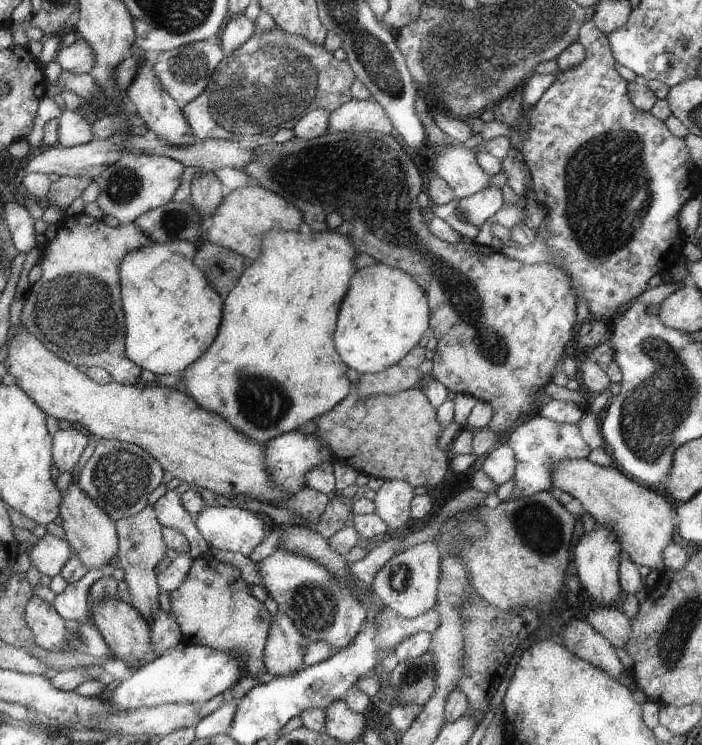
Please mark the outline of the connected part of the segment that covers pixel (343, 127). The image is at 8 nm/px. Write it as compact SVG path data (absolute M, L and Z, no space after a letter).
M371 98L371 100L349 100L341 108L329 112L327 118L327 134L343 132L343 134L361 134L361 132L375 132L385 136L397 136L393 130L385 110Z

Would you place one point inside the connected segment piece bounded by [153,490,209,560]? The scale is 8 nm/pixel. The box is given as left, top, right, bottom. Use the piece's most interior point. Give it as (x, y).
(168, 510)

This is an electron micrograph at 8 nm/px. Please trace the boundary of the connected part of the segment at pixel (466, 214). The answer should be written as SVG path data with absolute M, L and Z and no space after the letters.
M487 186L473 194L473 198L463 198L457 202L455 216L459 222L465 222L469 226L481 228L487 218L497 214L503 206L503 196L501 190L495 186Z

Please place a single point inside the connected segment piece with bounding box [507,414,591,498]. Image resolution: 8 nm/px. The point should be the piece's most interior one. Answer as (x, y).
(538, 443)

